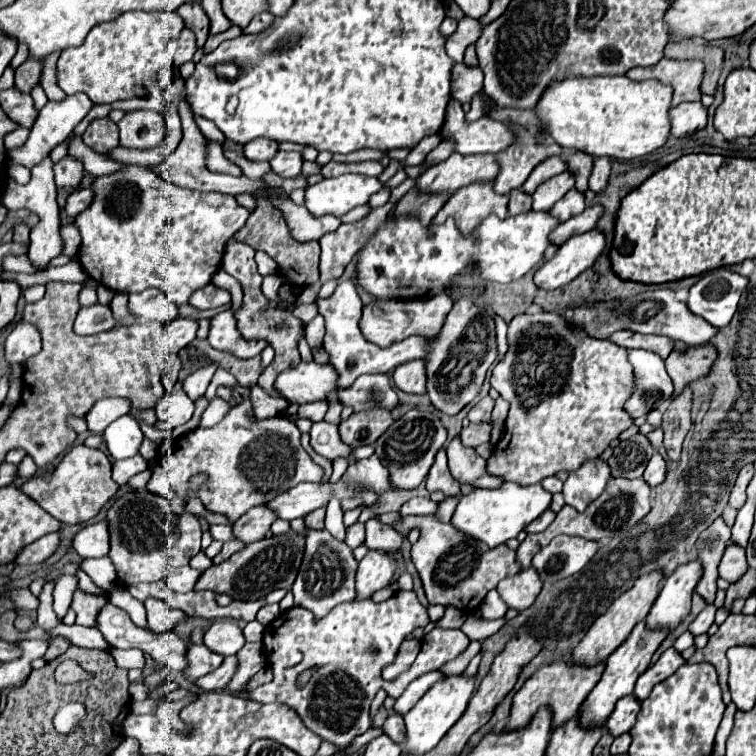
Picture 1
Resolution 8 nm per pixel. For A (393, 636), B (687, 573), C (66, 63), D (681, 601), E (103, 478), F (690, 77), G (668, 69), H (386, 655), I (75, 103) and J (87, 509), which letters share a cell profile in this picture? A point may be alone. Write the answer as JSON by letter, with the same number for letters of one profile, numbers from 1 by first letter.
{"A":1,"B":2,"C":3,"D":2,"E":4,"F":5,"G":5,"H":1,"I":6,"J":4}

